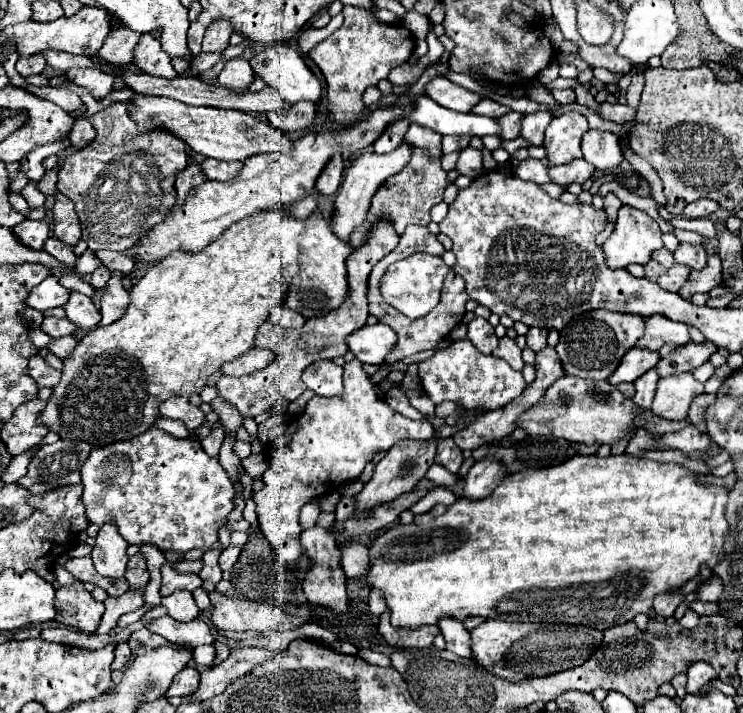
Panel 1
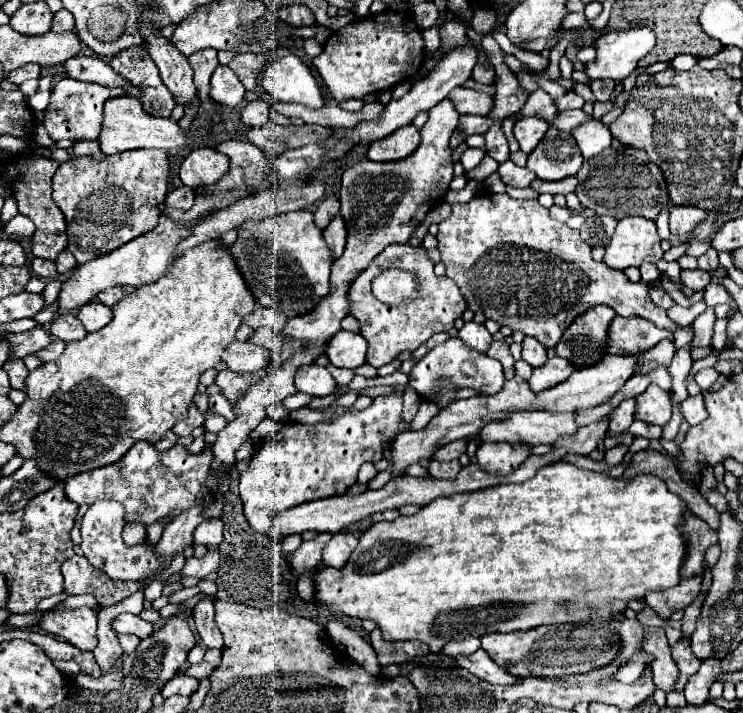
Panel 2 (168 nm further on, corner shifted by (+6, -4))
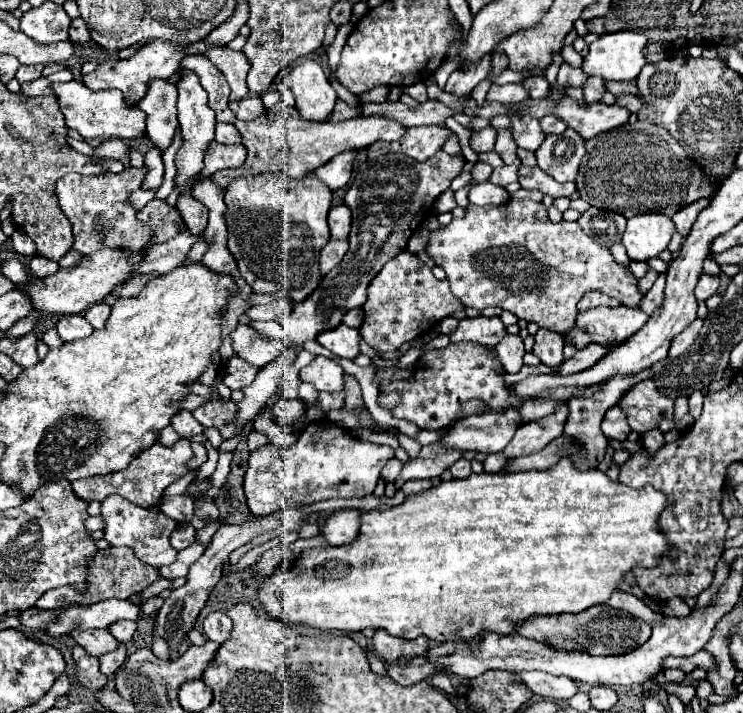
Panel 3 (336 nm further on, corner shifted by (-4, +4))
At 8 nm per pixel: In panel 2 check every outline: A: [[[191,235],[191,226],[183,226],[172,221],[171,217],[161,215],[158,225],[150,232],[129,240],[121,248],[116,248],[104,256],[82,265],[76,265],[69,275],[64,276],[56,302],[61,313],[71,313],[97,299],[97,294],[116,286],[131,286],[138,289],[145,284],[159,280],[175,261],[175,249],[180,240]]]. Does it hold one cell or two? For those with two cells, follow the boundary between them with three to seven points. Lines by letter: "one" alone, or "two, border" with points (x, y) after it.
A: one

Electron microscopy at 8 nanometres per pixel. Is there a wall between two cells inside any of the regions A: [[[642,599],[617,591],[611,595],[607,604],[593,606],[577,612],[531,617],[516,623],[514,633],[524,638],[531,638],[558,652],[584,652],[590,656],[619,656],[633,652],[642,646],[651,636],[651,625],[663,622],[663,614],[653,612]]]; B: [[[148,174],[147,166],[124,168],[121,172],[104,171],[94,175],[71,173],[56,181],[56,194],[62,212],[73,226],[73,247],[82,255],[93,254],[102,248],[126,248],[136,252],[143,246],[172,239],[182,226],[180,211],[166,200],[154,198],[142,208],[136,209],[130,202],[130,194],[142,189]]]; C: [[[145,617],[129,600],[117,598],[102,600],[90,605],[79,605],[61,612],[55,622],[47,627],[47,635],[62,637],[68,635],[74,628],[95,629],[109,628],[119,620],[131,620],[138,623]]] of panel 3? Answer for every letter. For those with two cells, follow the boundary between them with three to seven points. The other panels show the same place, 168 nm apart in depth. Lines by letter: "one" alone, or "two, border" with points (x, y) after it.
A: two, border (607, 604), (617, 609), (625, 610), (650, 625)
B: two, border (139, 210), (137, 217), (141, 221), (147, 222), (152, 228), (150, 235), (152, 241)
C: one

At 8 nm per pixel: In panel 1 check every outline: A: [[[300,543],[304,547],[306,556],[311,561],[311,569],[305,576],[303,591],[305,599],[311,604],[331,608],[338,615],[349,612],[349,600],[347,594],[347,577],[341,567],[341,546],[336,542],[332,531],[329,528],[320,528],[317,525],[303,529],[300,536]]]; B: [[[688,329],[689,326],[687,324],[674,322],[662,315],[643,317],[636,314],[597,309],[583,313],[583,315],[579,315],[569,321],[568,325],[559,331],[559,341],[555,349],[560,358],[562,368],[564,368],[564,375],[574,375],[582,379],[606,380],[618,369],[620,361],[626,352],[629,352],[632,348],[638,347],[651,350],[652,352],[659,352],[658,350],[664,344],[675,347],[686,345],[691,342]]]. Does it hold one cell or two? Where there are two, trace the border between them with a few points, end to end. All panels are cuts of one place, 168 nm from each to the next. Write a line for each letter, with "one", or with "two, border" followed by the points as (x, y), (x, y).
A: one
B: two, border (645, 317), (644, 330), (636, 342), (637, 346)

